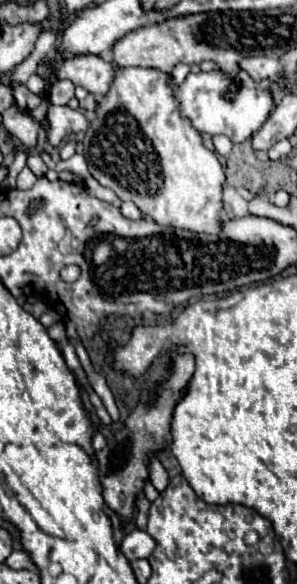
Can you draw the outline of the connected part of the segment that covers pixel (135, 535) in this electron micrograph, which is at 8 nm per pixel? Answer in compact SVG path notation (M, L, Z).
M133 529L131 533L125 535L125 539L121 541L121 553L129 559L147 559L151 553L155 551L155 541L147 531L141 529Z

